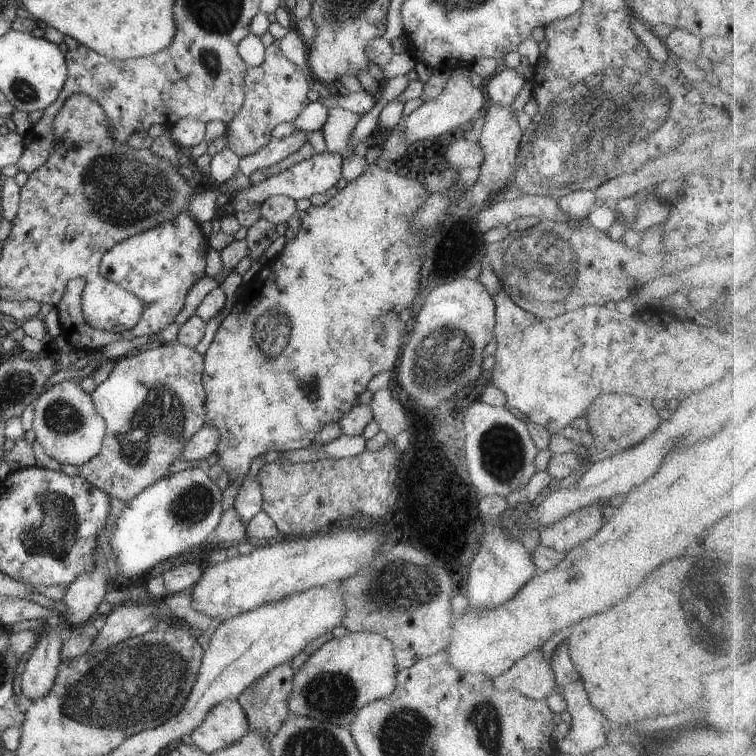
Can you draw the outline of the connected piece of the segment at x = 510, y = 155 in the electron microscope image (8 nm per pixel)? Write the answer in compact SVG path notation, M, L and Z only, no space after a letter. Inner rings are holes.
M490 104L486 116L486 122L482 132L480 132L480 141L478 144L482 146L484 152L484 161L480 166L480 174L477 176L476 181L480 186L486 186L488 190L494 195L508 188L510 185L505 184L507 179L512 180L513 177L519 173L519 157L517 153L520 151L521 136L524 132L519 128L517 122L517 112L511 106L502 106L502 104ZM492 185L501 187L499 191L493 191Z

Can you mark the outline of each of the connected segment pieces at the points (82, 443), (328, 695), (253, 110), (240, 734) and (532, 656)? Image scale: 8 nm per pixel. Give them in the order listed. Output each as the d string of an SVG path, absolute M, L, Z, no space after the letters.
M66 379L52 385L38 398L34 405L33 430L36 442L44 453L61 465L82 466L100 452L107 432L107 425L96 410L92 396L81 386L81 379Z
M370 632L346 633L342 638L333 638L326 642L302 664L302 668L297 671L297 676L295 675L292 680L293 690L288 696L288 710L290 715L306 716L312 720L348 729L360 708L374 700L386 698L394 692L398 671L393 642L380 634Z
M272 44L265 49L265 60L258 67L248 67L246 72L246 82L244 82L244 92L246 92L245 102L240 111L228 122L228 148L238 157L244 158L248 154L254 154L258 150L262 150L268 142L273 138L271 132L276 126L294 121L308 104L308 80L306 80L305 72L302 68L298 68L293 64L282 52L276 44Z
M224 700L210 708L206 720L192 734L193 744L205 754L213 754L241 740L250 728L244 708L237 700Z
M533 650L512 668L492 680L498 690L516 690L533 700L547 700L557 689L551 666L544 660L541 650Z

